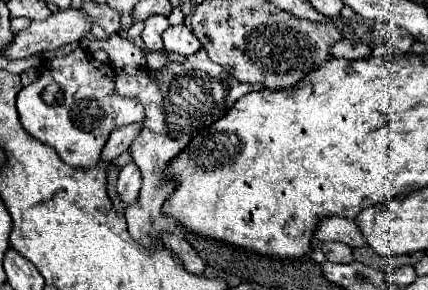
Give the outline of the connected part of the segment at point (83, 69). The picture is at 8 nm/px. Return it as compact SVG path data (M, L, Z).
M83 48L45 60L39 78L17 94L17 112L21 126L35 140L55 148L59 158L75 168L95 168L109 134L119 126L141 122L145 116L141 102L115 92L113 66L109 62L97 62Z

